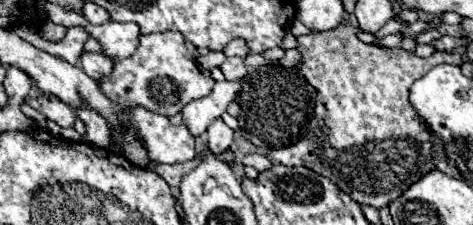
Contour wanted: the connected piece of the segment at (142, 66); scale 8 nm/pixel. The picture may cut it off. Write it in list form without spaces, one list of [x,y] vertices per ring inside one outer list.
[[[178,31],[142,35],[134,55],[114,61],[112,73],[98,81],[102,93],[120,107],[142,105],[154,113],[172,117],[192,99],[200,99],[212,91],[214,79],[200,73],[196,59],[188,53]]]

